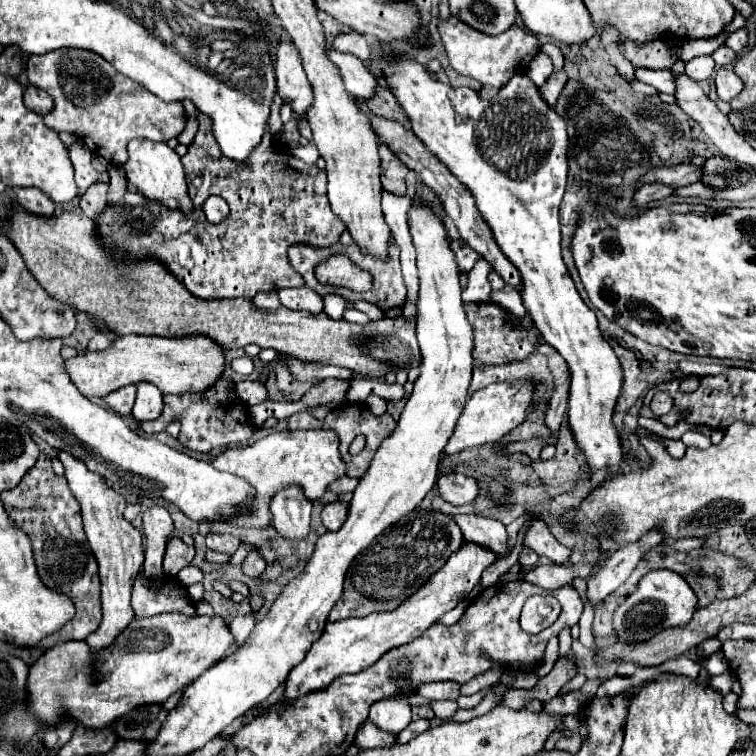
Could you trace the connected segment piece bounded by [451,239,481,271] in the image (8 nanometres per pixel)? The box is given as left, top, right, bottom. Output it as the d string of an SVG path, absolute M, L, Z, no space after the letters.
M461 239L451 241L451 251L455 251L455 263L457 263L457 267L459 267L461 271L469 271L469 269L475 265L475 261L481 259L481 257L479 257L475 251L471 251L471 247L467 247L467 243L463 243Z

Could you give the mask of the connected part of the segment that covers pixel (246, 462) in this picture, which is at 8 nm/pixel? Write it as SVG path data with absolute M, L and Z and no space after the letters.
M307 429L307 431L283 431L283 433L269 433L261 439L257 439L253 445L243 447L243 449L229 449L223 455L219 455L213 461L213 467L219 471L229 471L237 477L243 477L251 487L257 489L257 495L253 497L253 515L251 517L243 517L237 523L229 523L233 527L243 527L243 529L263 529L271 523L271 513L269 513L269 501L273 497L275 491L285 489L291 483L297 483L305 489L307 499L315 501L321 499L329 487L329 483L341 479L347 475L347 463L343 461L341 453L339 453L339 437L333 429Z

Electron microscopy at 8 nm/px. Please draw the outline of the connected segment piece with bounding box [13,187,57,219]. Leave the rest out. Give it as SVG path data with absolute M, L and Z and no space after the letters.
M15 187L13 189L15 191L15 197L17 197L17 203L25 209L25 211L29 211L29 213L33 213L33 215L37 215L37 217L55 217L55 203L51 203L51 199L47 199L47 195L43 195L41 191L35 191L35 189L23 189L23 187Z

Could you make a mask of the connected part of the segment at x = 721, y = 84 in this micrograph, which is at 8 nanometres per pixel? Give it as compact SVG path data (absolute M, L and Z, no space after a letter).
M729 73L729 75L715 75L715 83L717 83L717 95L723 101L731 101L743 89L741 79L737 75L733 75L733 73Z

